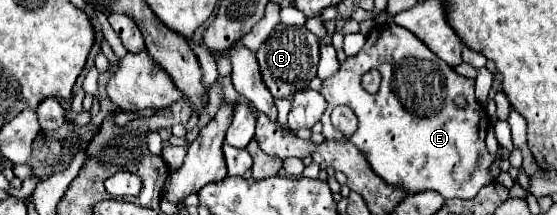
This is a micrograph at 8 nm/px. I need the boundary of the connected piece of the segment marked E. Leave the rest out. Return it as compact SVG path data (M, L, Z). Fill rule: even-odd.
M392 21L384 25L376 25L368 33L360 53L356 57L348 57L340 65L340 71L334 77L322 81L320 93L328 101L328 107L322 115L322 125L324 125L322 135L326 139L334 139L334 141L348 139L350 143L354 143L366 155L376 175L380 175L386 183L394 187L402 187L402 191L406 193L436 191L444 199L452 199L452 197L472 199L484 185L492 181L488 167L492 165L494 157L484 147L486 131L490 127L490 117L474 97L474 81L458 75L440 57L436 57L424 43L420 43L420 39L416 39L408 29ZM368 69L378 69L382 73L382 85L376 95L370 95L360 85L360 77ZM460 95L464 95L466 107L458 107L454 103L454 99ZM338 105L348 105L358 115L360 121L358 131L350 137L336 131L334 125L330 123L330 113Z

